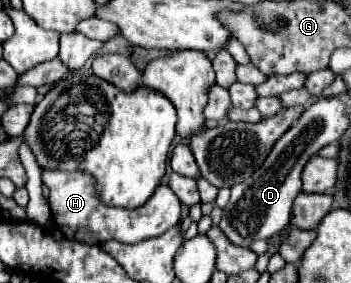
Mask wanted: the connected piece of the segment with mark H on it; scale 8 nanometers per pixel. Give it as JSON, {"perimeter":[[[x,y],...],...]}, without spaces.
{"perimeter":[[[43,170],[43,184],[49,188],[51,214],[65,238],[81,240],[85,244],[103,244],[107,240],[119,240],[125,244],[135,244],[145,238],[161,236],[165,230],[181,220],[181,202],[175,198],[173,190],[165,184],[157,186],[153,198],[149,198],[139,208],[115,208],[99,200],[95,190],[95,180],[91,174],[75,170]]]}

